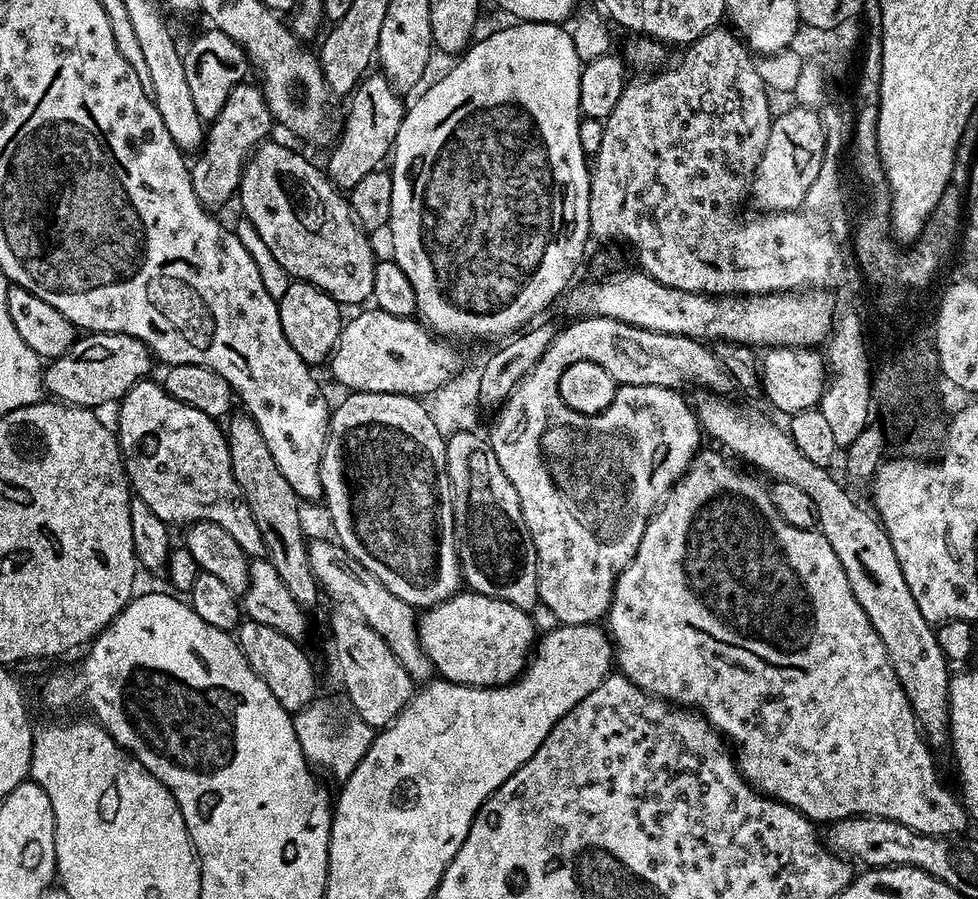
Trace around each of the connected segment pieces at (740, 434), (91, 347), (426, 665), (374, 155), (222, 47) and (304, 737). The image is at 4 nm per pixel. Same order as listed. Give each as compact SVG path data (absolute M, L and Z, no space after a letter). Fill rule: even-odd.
M704 394L700 401L694 404L696 419L705 437L713 436L721 449L729 448L736 456L741 456L748 464L757 468L757 473L765 472L773 476L773 481L781 484L793 484L814 502L814 510L818 521L818 530L830 542L830 550L838 554L838 562L842 562L842 570L846 570L846 582L850 582L850 590L854 598L858 598L858 606L866 610L866 618L870 618L870 626L882 638L882 646L886 646L888 661L892 663L894 674L910 702L916 715L916 723L920 725L921 733L928 742L929 748L939 750L949 743L948 735L948 682L950 679L950 661L944 656L942 646L936 637L936 628L922 618L922 610L918 610L918 602L914 602L914 594L910 594L910 586L906 586L906 578L902 574L902 566L898 566L898 554L894 554L894 546L890 546L890 538L884 533L884 526L867 507L859 508L856 500L831 476L831 471L822 466L814 466L810 458L802 455L802 450L794 446L787 431L776 424L771 424L764 416L755 416L752 412L743 412L732 404L727 404L724 398L716 394Z
M94 332L81 335L66 354L62 354L56 360L51 361L44 368L44 386L49 393L52 392L57 401L74 404L77 408L91 408L100 410L103 404L115 405L124 399L127 392L131 390L138 381L145 379L154 365L154 357L150 349L138 338L127 336L121 332Z
M335 539L312 540L308 546L308 557L312 572L316 581L320 583L321 589L328 592L336 600L349 600L353 604L355 615L370 625L380 635L382 642L390 646L394 652L394 658L402 662L402 666L412 675L413 681L428 682L433 679L434 669L430 658L422 650L420 645L420 629L418 627L418 616L412 605L402 602L398 594L390 594L366 566L356 561L346 549L341 548Z
M383 74L372 75L365 75L347 101L348 117L344 120L344 128L348 133L337 142L336 149L328 156L326 175L329 182L341 190L358 186L366 174L377 171L383 165L380 164L383 160L385 163L398 138L398 126L402 126L406 104L400 101L401 93L392 87Z
M209 27L189 48L183 49L184 65L186 66L186 83L190 86L190 95L194 107L198 110L201 120L211 122L226 106L230 94L238 84L245 83L247 72L250 72L248 56L244 47L230 34L222 34L217 28Z
M317 698L298 710L292 716L294 734L298 734L298 746L302 746L302 754L321 773L329 772L337 782L343 782L358 770L358 762L366 758L366 750L370 750L373 728L356 713L348 699L323 700ZM321 768L321 769L320 769Z

